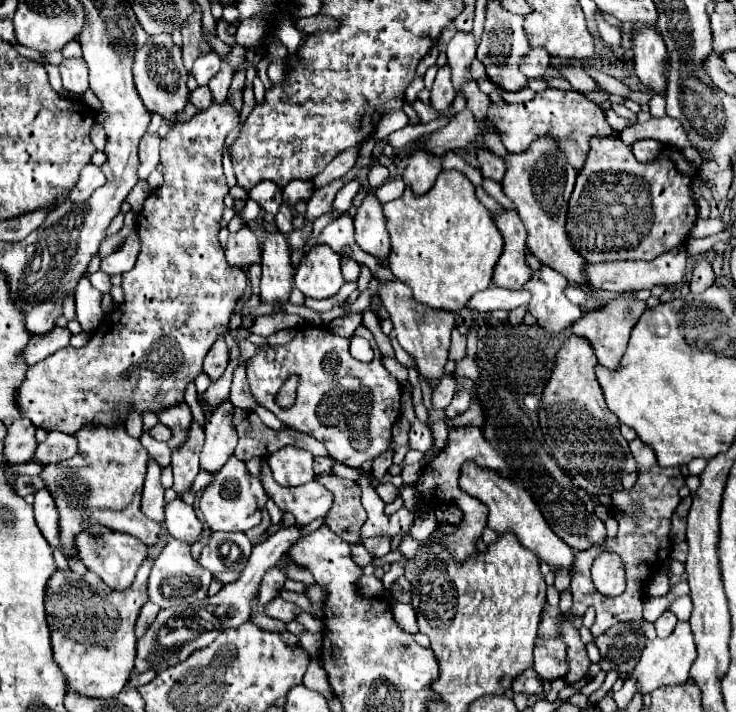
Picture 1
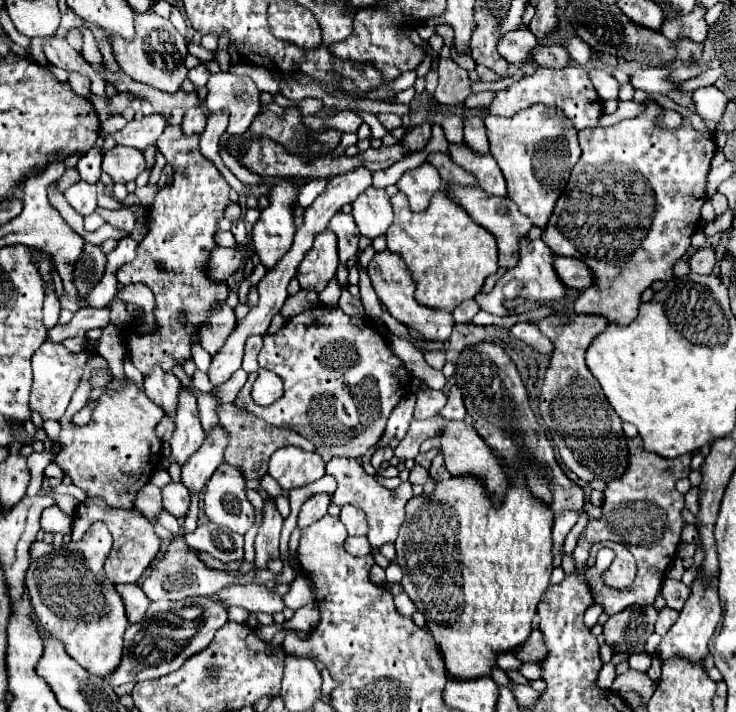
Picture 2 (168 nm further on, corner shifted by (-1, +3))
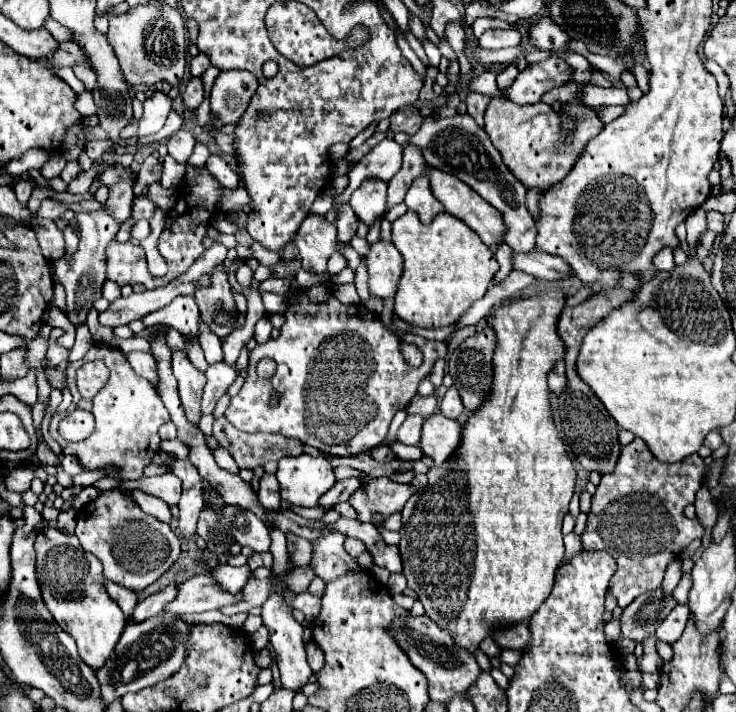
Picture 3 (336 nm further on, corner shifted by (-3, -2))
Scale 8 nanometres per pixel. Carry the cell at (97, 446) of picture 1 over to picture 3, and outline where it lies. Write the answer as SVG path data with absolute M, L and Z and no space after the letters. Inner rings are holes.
M109 346L101 348L101 360L111 370L109 382L105 388L93 398L93 414L95 414L95 432L83 442L67 442L61 438L57 424L59 420L51 420L51 436L61 444L65 454L75 456L81 466L89 472L105 470L107 466L115 468L115 474L121 480L139 480L147 464L151 464L153 456L159 452L161 438L157 434L159 426L169 420L169 412L163 406L157 390L145 380L139 378L127 358Z

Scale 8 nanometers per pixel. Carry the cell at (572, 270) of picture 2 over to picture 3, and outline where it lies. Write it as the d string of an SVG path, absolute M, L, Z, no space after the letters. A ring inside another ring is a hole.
M537 250L535 254L515 254L513 268L527 272L535 278L549 280L549 282L563 280L563 278L571 276L571 268L563 258L551 256L551 254L541 252L541 250Z

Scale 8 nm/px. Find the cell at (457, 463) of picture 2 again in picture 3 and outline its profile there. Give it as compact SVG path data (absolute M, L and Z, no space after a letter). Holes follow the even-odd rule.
M435 412L423 424L421 450L425 456L433 458L435 466L441 466L457 452L463 438L461 434L463 434L463 424L443 416L441 412Z

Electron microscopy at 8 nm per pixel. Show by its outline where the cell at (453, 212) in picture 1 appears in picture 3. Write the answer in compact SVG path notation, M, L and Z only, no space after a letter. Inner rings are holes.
M407 210L391 222L391 228L393 244L405 258L403 276L395 294L395 312L401 320L415 326L441 328L455 324L487 292L499 270L489 246L465 222L447 212L441 212L429 224L421 224L417 214Z

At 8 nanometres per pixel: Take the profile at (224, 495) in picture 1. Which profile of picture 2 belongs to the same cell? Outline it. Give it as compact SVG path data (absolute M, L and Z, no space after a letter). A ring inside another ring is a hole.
M223 463L205 487L205 513L209 521L245 535L255 523L255 511L245 495L245 479L239 469Z

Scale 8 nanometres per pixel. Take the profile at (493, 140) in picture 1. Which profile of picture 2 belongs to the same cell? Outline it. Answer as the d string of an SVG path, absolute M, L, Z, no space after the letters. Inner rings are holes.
M439 59L439 85L433 97L439 103L455 105L455 101L465 101L471 95L471 81L465 69L461 69L451 59Z

